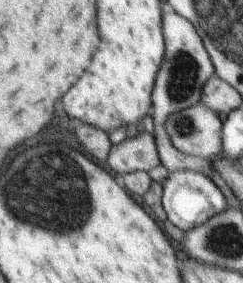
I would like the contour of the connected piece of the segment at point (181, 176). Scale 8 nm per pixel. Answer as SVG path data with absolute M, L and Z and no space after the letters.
M174 171L169 173L168 179L162 185L162 206L168 220L184 232L198 228L214 215L226 211L227 202L224 193L214 184L214 181L198 171Z

